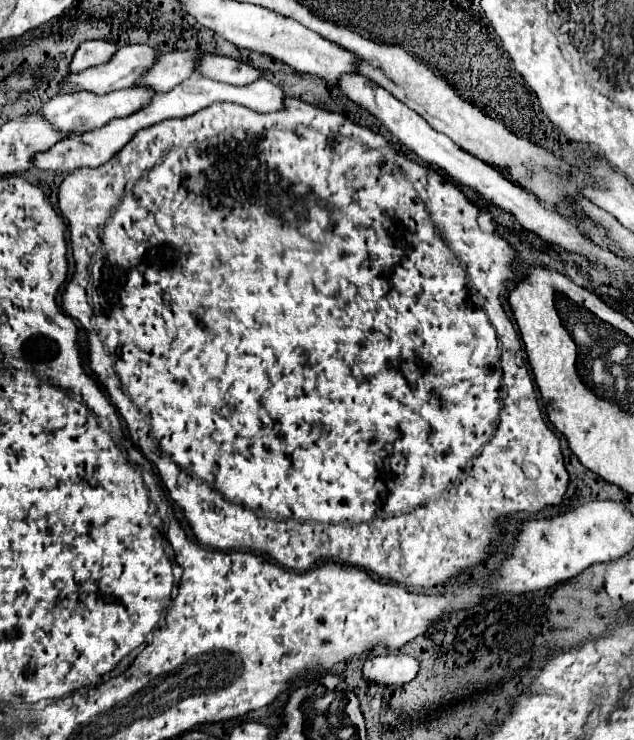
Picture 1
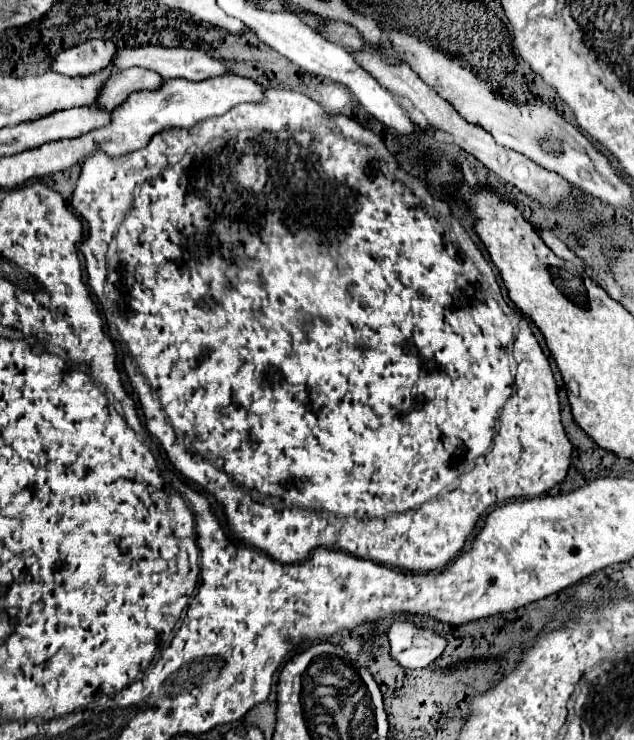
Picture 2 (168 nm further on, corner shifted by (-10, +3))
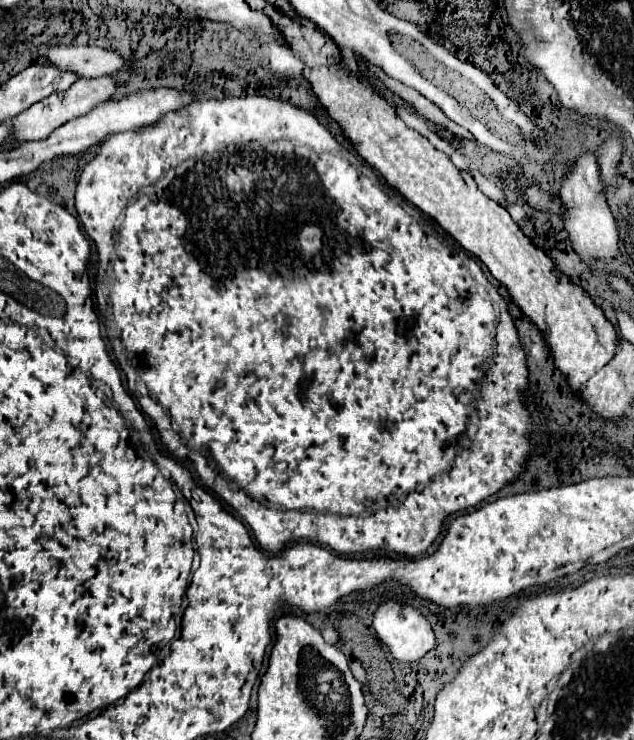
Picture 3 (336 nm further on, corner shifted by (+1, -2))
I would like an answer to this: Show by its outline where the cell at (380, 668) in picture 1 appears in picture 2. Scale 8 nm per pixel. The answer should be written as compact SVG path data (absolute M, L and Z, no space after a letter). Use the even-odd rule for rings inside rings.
M394 621L388 629L388 639L390 657L404 669L428 667L446 647L446 639L442 635L434 635L430 629L422 629L406 621Z

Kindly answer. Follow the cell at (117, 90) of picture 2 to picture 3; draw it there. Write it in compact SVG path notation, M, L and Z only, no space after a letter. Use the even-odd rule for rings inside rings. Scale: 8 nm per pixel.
M101 76L101 78L79 78L69 90L65 92L53 92L47 98L43 98L41 102L33 104L31 108L27 108L25 112L21 112L19 116L13 118L11 122L11 140L13 142L27 142L27 140L43 140L45 136L49 136L49 132L53 132L55 128L59 128L61 124L85 116L89 110L93 110L97 104L109 100L117 88L121 84L115 82L111 76Z

